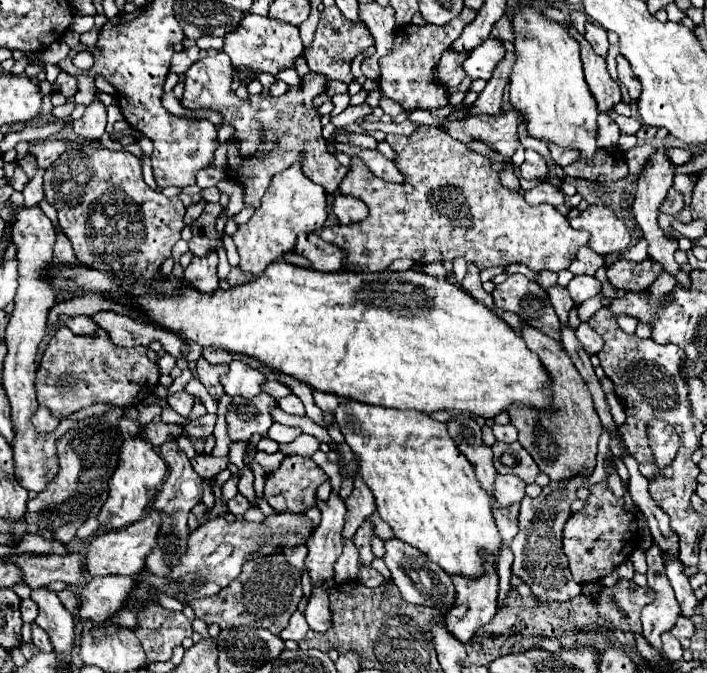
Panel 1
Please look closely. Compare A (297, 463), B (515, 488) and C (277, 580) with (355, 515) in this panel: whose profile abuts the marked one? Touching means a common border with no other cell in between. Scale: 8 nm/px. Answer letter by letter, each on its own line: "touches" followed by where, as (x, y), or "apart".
A: apart
B: apart
C: apart

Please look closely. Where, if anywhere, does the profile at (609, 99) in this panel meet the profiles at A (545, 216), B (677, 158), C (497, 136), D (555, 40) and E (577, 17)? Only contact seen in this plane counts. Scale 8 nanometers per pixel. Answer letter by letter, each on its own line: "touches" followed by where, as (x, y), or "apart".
A: apart
B: apart
C: apart
D: touches (582, 68)
E: touches (576, 29)

